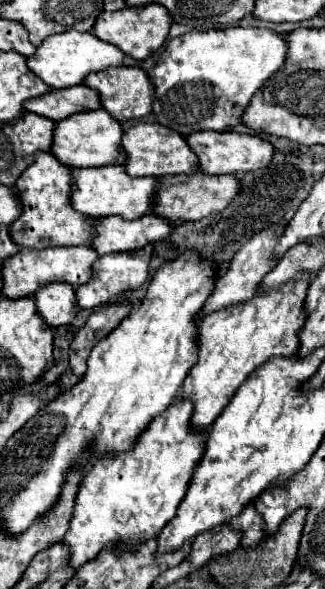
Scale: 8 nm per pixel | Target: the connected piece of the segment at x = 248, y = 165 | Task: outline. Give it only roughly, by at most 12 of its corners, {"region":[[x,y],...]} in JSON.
{"region":[[237,132],[187,136],[205,174],[267,166],[271,142]]}

